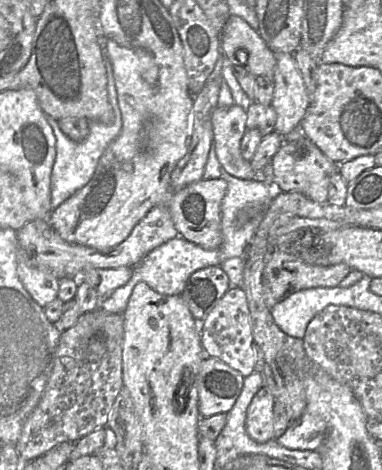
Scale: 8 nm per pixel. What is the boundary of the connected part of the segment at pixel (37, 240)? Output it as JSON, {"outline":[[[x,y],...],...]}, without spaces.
{"outline":[[[166,205],[153,207],[123,242],[109,249],[98,250],[68,243],[51,228],[47,219],[34,219],[16,231],[18,248],[28,254],[32,264],[50,271],[59,279],[75,278],[80,272],[92,269],[133,268],[151,251],[177,236],[178,232]]]}

